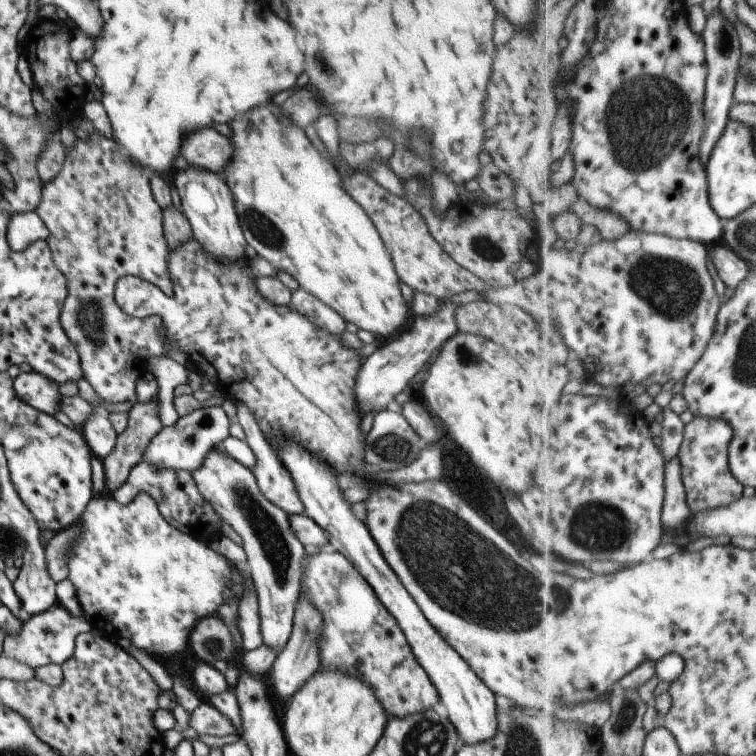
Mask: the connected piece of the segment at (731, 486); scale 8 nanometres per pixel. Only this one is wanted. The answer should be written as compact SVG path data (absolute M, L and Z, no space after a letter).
M697 416L687 425L681 460L689 504L696 514L720 506L730 506L744 498L746 488L733 473L731 466L729 450L733 440L734 427L726 420Z

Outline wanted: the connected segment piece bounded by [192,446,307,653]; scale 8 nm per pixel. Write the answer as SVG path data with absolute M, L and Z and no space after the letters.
M219 447L208 451L202 468L192 472L192 478L202 498L242 538L242 548L248 558L246 564L259 602L263 644L268 648L272 646L279 653L286 646L293 629L307 548L291 531L288 514L262 494L253 470L230 458Z

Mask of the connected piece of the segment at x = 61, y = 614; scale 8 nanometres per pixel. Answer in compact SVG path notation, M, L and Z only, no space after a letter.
M59 603L50 606L48 610L34 614L22 621L22 628L16 636L5 636L3 642L3 655L10 660L22 662L32 670L48 664L61 665L72 656L75 650L75 640L80 633L92 630L86 618L73 616Z

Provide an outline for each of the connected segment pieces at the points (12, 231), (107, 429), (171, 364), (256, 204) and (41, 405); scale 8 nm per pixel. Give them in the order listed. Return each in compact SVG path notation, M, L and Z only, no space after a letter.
M35 211L12 214L8 220L7 242L10 250L20 252L38 240L46 240L49 230Z
M94 409L92 416L86 420L82 433L91 452L100 460L106 458L116 446L118 434L112 428L108 412L104 409Z
M167 356L149 358L147 370L150 371L158 383L159 406L158 414L163 427L172 426L178 422L179 416L174 409L174 388L179 384L188 383L188 367L178 364Z
M272 104L260 106L260 108L254 108L250 112L246 112L242 118L238 118L238 120L232 122L232 130L234 130L232 144L234 142L238 144L238 154L236 154L236 148L234 148L234 160L224 168L223 174L228 188L232 192L236 214L238 215L238 220L240 220L240 226L244 233L248 249L253 251L253 255L258 255L260 258L268 260L279 271L286 271L292 278L296 278L296 282L300 284L300 289L304 289L306 292L310 292L312 296L318 298L318 300L322 300L326 306L330 306L332 310L340 314L346 322L356 324L359 329L371 332L374 336L386 336L386 338L396 336L398 332L404 330L409 324L408 318L411 319L413 315L410 314L410 306L406 306L406 302L402 298L400 278L396 276L396 269L390 258L390 253L386 250L382 237L378 234L374 223L366 212L364 212L362 206L344 190L343 180L333 166L333 163L326 159L313 146L304 130L298 128L298 124L294 124L286 114L280 114L280 110L276 106L272 106Z
M32 370L31 372L21 372L12 383L14 392L22 402L30 404L32 408L40 412L55 416L60 412L62 406L62 396L60 392L52 388L52 380L46 378L44 374Z

